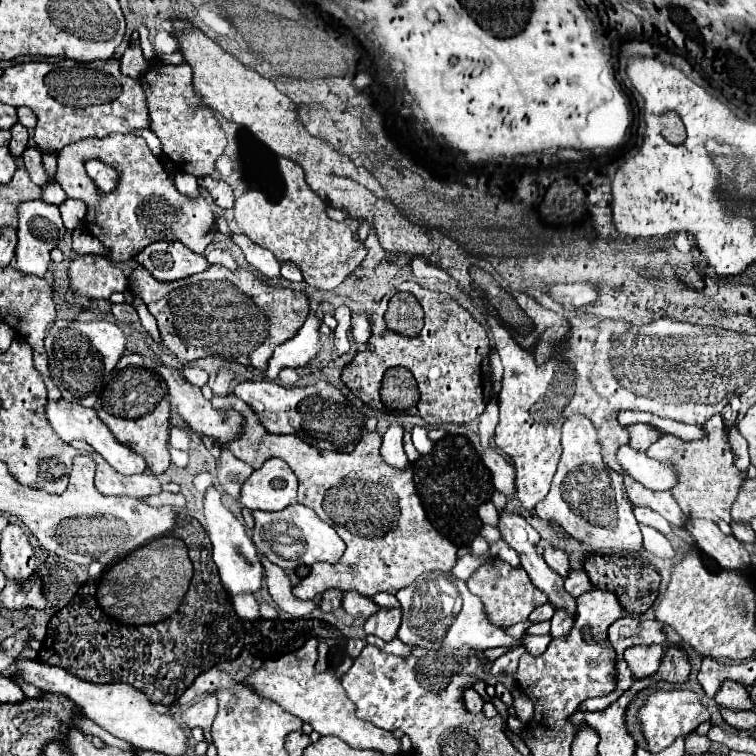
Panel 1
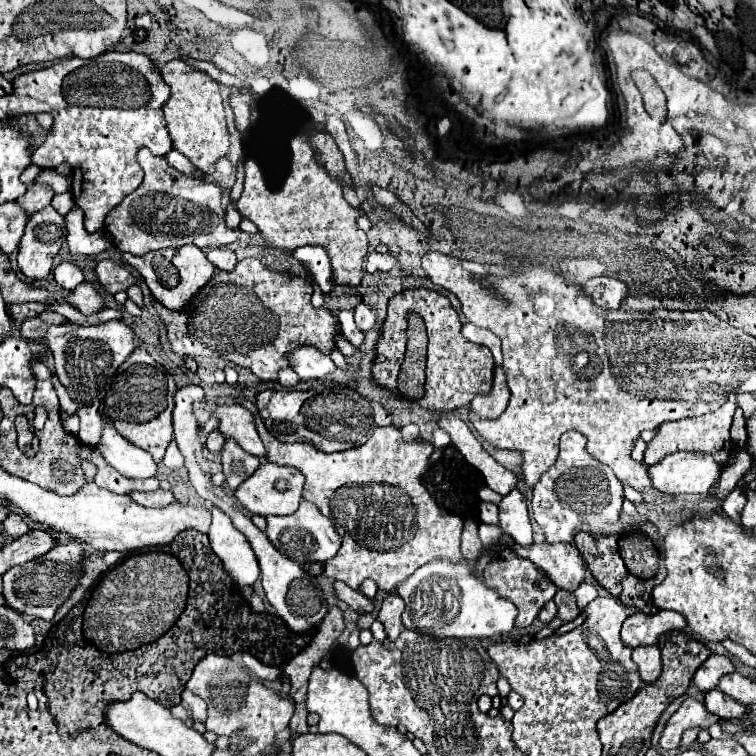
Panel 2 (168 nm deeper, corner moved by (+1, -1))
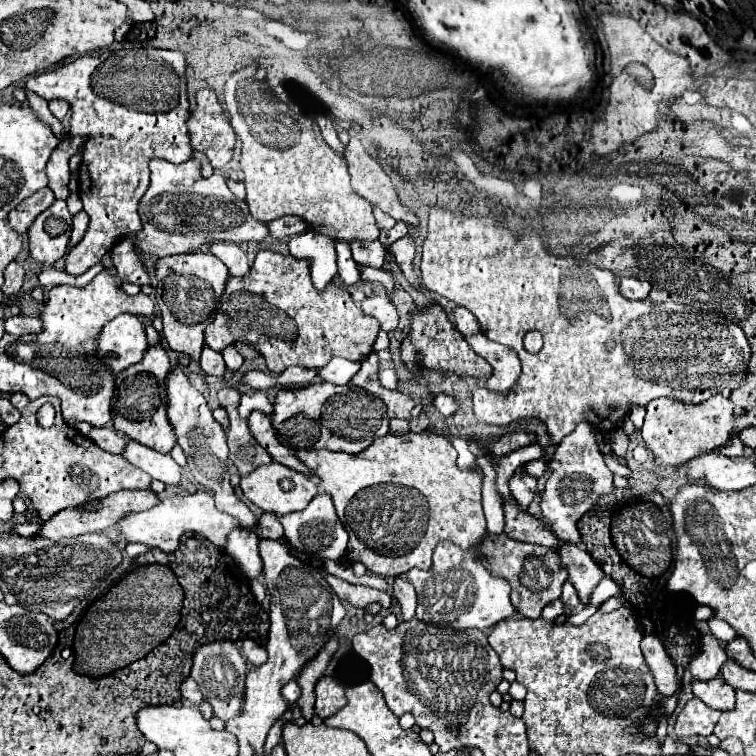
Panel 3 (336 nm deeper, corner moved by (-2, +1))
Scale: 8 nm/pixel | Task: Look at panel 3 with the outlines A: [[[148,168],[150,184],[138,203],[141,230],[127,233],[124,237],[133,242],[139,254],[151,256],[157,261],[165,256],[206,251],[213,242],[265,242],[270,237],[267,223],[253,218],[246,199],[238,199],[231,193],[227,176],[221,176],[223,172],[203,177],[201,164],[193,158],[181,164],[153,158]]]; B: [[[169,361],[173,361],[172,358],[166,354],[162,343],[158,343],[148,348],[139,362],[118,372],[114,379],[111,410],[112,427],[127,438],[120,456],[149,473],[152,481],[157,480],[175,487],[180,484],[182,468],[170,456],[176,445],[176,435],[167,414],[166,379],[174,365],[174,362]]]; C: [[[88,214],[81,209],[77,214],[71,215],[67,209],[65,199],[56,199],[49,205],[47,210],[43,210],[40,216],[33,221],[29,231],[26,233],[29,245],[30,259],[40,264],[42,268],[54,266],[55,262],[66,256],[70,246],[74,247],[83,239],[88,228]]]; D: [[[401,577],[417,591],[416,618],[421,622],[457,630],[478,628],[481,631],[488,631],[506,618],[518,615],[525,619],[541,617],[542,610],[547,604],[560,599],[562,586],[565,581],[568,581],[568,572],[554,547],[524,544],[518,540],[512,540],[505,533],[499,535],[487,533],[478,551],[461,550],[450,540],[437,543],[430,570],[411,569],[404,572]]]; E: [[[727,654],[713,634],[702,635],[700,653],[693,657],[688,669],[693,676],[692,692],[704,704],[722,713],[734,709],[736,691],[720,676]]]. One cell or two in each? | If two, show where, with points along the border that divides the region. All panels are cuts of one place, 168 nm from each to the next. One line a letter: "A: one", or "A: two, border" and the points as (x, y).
A: one
B: two, border (127, 438), (134, 439), (158, 451), (169, 453)
C: two, border (72, 215), (69, 237), (70, 245)
D: two, border (478, 551), (482, 565), (510, 586), (511, 601), (518, 614)
E: two, border (719, 675), (717, 674), (705, 680), (693, 679)

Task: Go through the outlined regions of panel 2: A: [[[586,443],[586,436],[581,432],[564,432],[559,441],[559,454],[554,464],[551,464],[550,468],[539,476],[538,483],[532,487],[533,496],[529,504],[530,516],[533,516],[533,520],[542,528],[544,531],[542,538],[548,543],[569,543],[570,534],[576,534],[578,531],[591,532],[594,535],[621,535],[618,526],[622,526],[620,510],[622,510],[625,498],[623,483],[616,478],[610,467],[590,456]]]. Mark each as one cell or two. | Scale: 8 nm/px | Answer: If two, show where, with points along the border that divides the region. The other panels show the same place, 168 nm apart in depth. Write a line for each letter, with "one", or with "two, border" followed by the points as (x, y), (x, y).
A: one

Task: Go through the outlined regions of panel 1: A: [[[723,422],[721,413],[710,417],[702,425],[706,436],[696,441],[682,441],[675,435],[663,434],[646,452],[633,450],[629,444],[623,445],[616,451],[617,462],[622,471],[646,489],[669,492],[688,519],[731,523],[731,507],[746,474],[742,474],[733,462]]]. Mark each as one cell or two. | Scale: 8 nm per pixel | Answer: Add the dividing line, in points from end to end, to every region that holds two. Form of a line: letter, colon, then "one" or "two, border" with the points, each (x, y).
A: two, border (646, 452), (651, 458), (669, 463), (673, 467), (676, 481), (669, 491)

